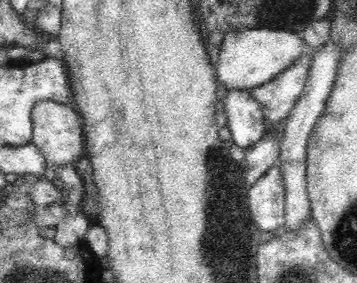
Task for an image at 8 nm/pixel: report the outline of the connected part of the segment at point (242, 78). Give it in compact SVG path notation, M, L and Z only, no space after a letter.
M267 27L227 31L219 46L218 60L214 64L218 83L223 83L228 90L250 92L254 87L271 81L279 73L285 71L306 50L301 33L297 35L291 31L279 31L279 29L275 31Z

